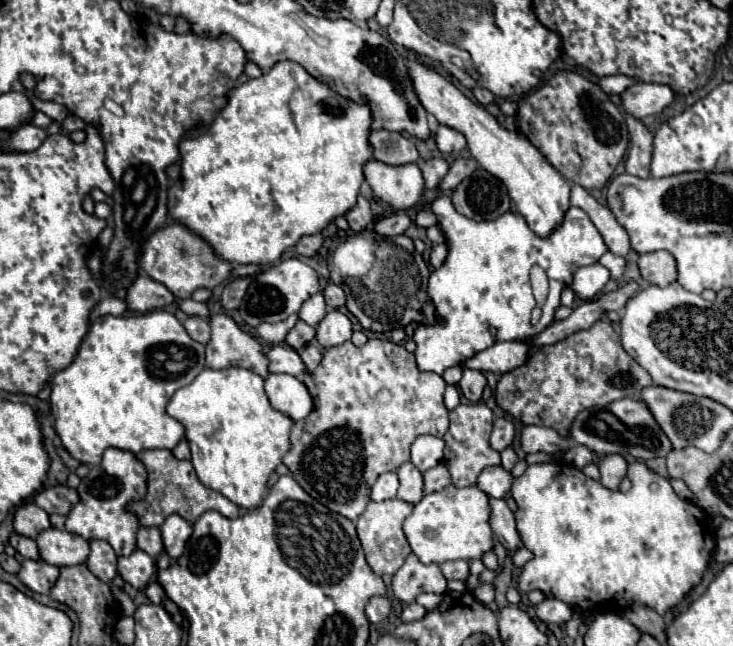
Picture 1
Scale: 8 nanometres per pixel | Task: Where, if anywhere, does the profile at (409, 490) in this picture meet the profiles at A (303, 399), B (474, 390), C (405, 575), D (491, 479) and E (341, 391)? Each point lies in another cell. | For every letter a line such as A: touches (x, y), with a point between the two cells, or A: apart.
A: apart
B: apart
C: apart
D: apart
E: touches (402, 464)

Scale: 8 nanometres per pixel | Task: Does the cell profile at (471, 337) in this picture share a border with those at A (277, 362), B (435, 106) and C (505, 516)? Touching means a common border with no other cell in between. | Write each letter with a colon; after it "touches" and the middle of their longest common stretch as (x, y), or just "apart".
A: apart
B: touches (536, 233)
C: apart

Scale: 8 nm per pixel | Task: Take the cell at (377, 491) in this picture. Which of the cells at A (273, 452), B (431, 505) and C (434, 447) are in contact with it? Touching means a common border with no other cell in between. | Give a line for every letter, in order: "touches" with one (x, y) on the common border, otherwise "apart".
A: apart
B: apart
C: apart

